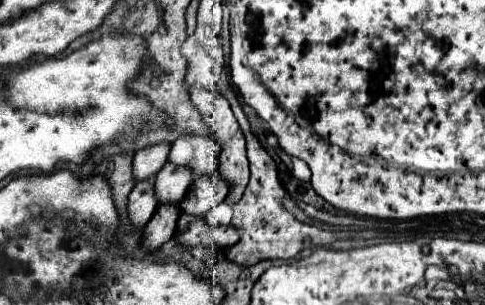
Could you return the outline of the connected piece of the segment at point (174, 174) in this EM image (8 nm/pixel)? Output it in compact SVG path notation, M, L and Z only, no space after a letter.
M165 163L155 175L155 195L159 203L179 203L191 185L191 177L189 167Z

